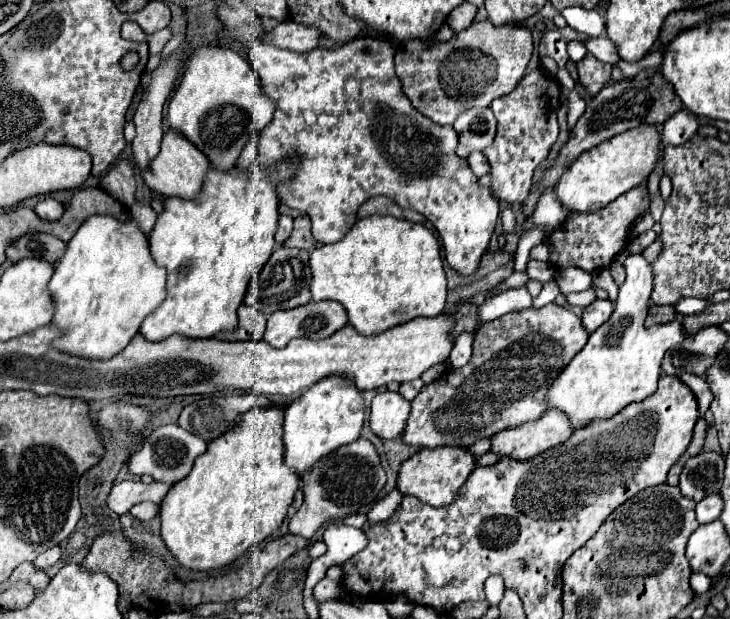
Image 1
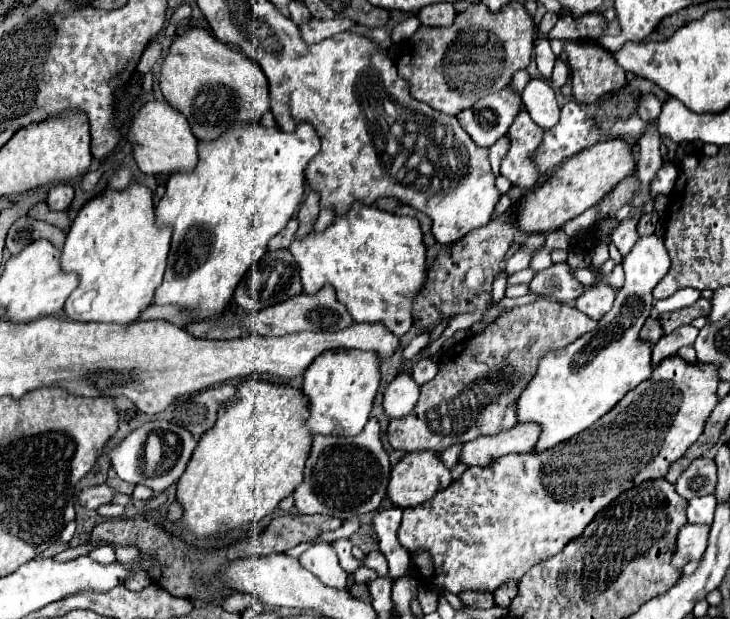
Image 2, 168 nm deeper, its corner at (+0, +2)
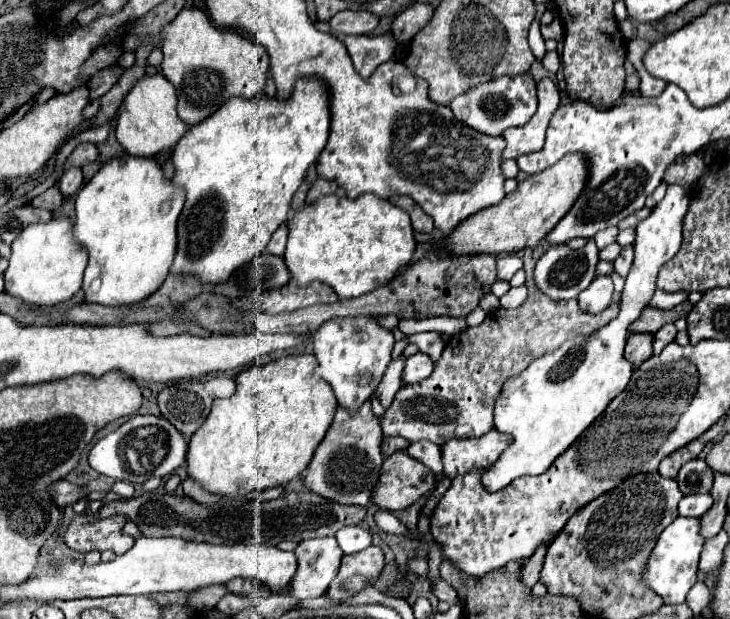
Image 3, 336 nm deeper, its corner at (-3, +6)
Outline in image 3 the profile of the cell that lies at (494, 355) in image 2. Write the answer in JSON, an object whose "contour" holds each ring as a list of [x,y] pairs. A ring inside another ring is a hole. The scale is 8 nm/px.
{"contour":[[[534,292],[516,308],[496,308],[476,328],[450,336],[434,372],[418,384],[402,386],[392,406],[380,418],[384,436],[402,436],[410,442],[430,440],[434,444],[448,438],[474,438],[492,430],[494,400],[502,384],[526,370],[532,360],[554,352],[570,336],[588,336],[618,316],[620,300],[600,314],[586,314],[576,300],[550,300],[542,292]]]}

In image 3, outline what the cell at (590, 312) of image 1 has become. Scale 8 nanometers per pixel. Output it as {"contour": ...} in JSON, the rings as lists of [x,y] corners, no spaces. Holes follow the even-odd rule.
{"contour":[[[596,276],[594,282],[582,290],[578,296],[580,308],[590,314],[602,312],[614,298],[614,288],[612,288],[612,278],[610,276]]]}

